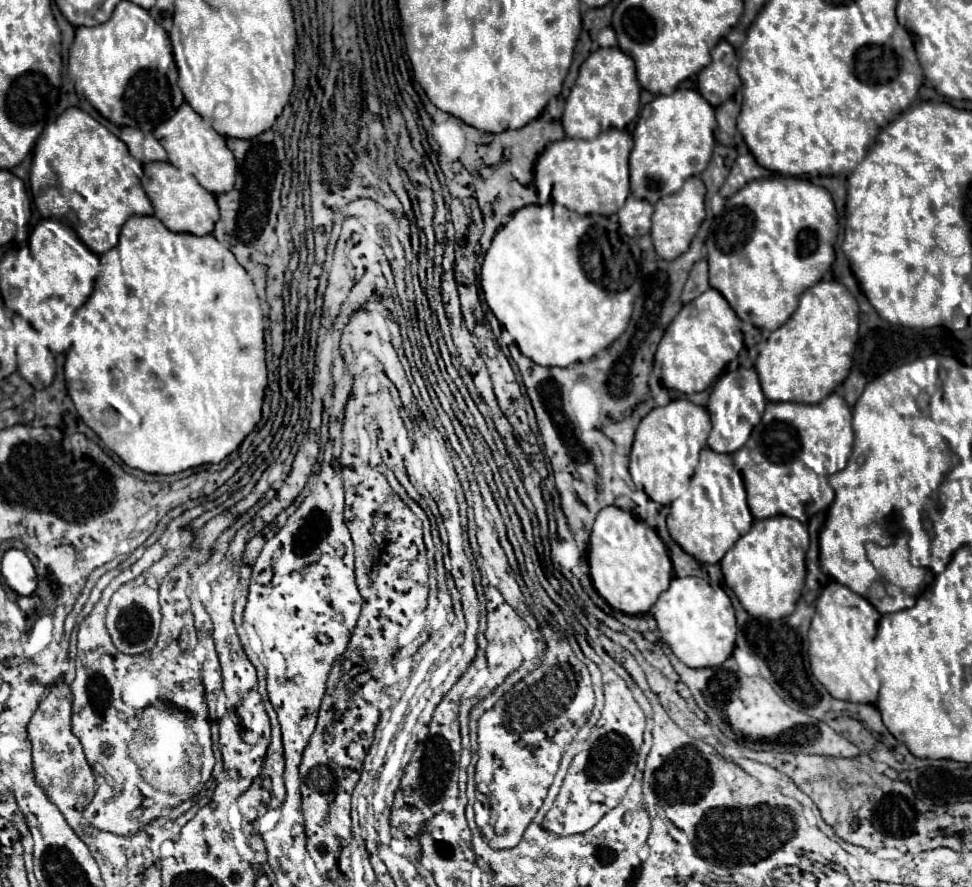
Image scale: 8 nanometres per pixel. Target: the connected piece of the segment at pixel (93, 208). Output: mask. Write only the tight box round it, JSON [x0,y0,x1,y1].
[29,108,153,254]

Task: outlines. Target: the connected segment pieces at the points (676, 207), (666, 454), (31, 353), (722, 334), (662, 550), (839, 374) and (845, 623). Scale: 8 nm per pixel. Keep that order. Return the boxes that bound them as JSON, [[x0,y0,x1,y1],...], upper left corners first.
[[651,176,705,260],[629,400,711,504],[17,344,55,390],[656,288,742,394],[589,506,673,614],[755,280,859,404],[809,582,881,704]]

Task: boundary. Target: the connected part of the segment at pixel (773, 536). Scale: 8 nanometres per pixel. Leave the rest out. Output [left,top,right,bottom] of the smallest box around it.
[721,516,809,620]

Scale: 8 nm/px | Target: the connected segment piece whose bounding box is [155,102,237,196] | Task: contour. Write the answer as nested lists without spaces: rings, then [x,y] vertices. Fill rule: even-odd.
[[[187,102],[179,106],[179,110],[175,112],[173,118],[169,118],[167,122],[163,122],[161,126],[155,128],[155,138],[167,150],[169,162],[175,168],[179,168],[181,176],[185,176],[185,178],[195,176],[197,182],[215,196],[229,192],[233,188],[233,182],[237,176],[237,162],[235,162],[231,150],[227,148],[225,138],[221,134],[217,134],[211,128],[211,124],[207,124]]]

